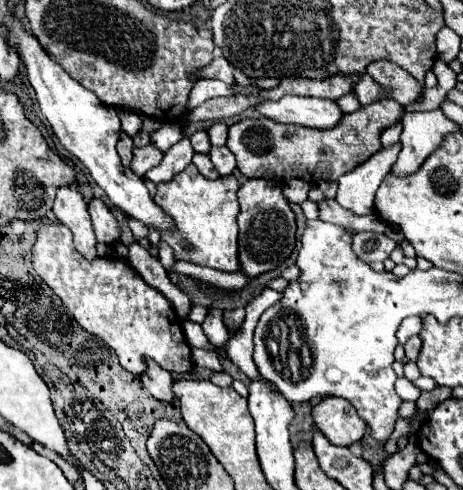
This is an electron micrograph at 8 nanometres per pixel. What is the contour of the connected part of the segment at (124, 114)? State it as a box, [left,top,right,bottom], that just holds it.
[118,110,142,136]

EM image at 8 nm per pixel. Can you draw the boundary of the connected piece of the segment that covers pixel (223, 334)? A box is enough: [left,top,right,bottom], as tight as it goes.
[202,310,230,346]

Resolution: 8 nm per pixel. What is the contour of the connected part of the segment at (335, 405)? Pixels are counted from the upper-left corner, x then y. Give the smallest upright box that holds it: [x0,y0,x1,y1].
[312,396,366,446]

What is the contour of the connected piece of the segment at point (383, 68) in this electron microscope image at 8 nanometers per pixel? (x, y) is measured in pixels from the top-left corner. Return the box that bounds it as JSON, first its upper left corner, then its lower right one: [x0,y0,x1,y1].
[366,60,422,106]

